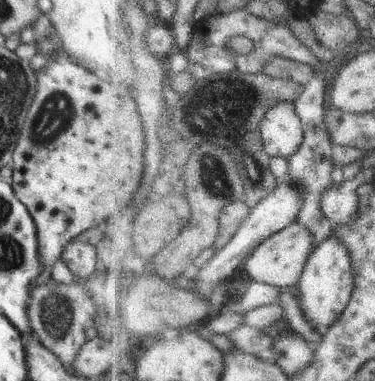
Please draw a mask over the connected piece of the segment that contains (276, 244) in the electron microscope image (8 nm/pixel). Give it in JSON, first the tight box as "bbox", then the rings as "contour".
{"bbox":[245,221,319,289],"contour":[[[300,221],[293,222],[278,234],[271,236],[256,252],[247,260],[245,266],[247,274],[253,282],[270,283],[283,289],[290,288],[299,284],[305,274],[305,268],[317,251],[319,244],[312,229],[302,224]]]}

